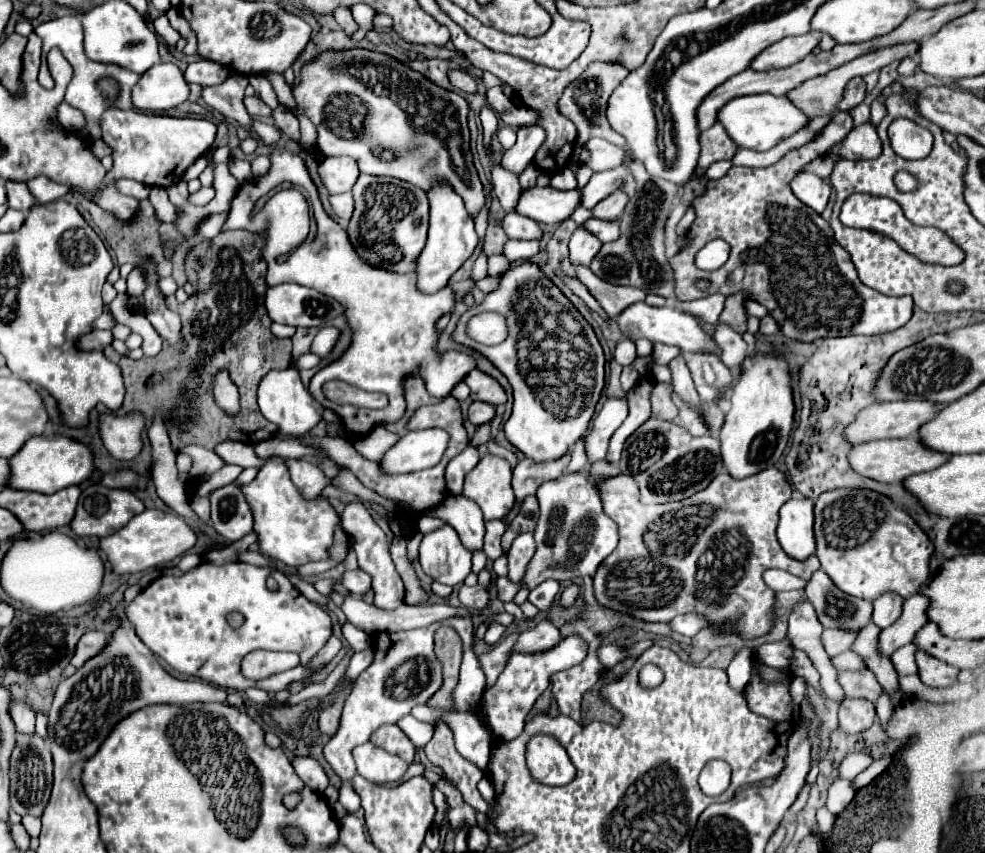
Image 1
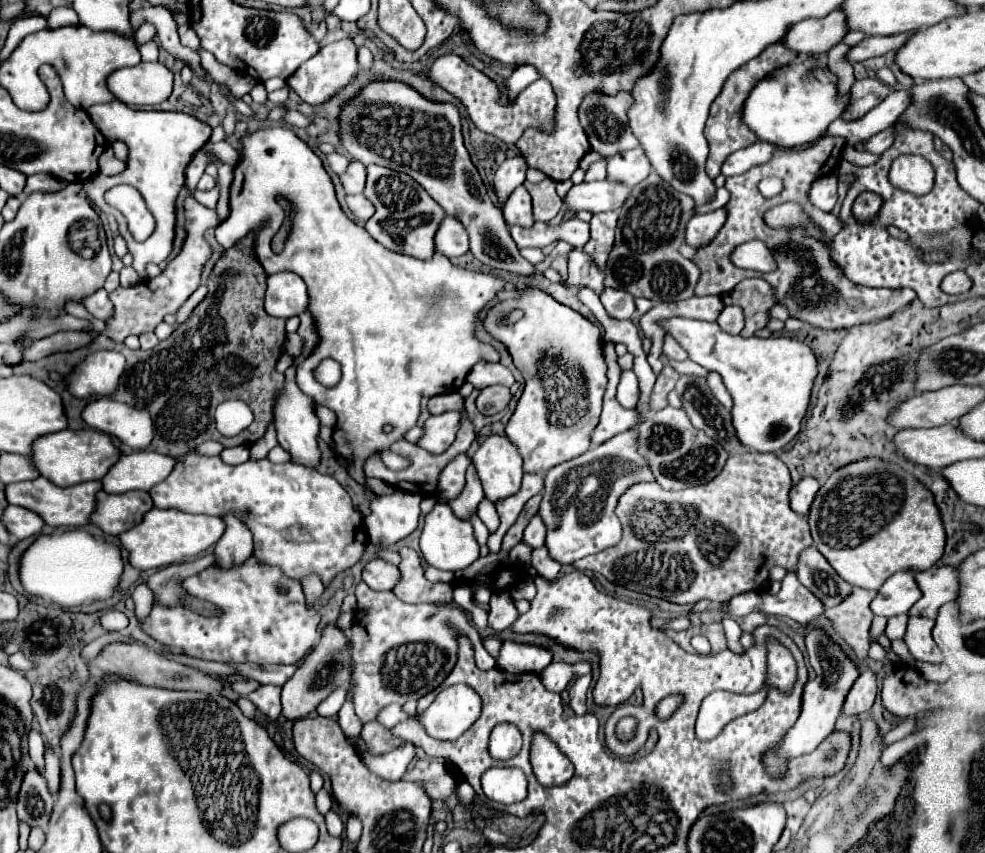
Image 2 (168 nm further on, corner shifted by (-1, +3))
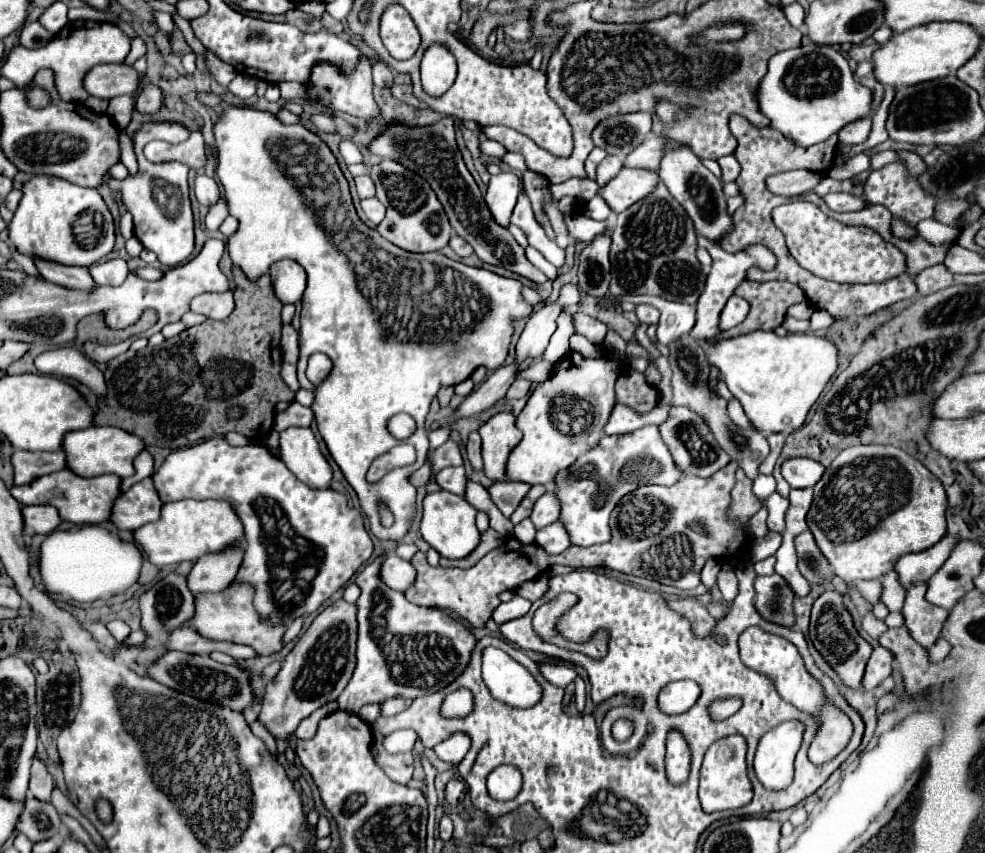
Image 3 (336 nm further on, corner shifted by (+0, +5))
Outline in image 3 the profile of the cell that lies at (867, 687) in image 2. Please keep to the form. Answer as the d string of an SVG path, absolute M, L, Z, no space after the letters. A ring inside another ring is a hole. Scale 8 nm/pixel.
M875 646L873 648L873 654L867 662L867 668L865 668L865 676L863 676L863 688L865 690L871 690L875 688L877 684L881 684L893 670L893 654L883 648L883 646Z

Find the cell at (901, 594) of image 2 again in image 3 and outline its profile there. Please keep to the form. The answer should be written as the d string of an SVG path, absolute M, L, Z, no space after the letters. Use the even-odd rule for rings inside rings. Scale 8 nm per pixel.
M947 534L931 548L899 558L895 570L897 570L903 586L909 588L909 584L915 580L929 580L935 574L935 570L939 570L939 566L949 558L949 554L953 552L957 542L959 542L959 538Z

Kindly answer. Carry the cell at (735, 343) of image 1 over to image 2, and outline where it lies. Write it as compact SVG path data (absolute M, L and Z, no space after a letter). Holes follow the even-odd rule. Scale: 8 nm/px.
M726 306L726 308L722 310L722 314L718 316L716 322L718 322L718 326L720 326L724 332L736 336L736 334L744 328L742 308L740 308L740 306Z

